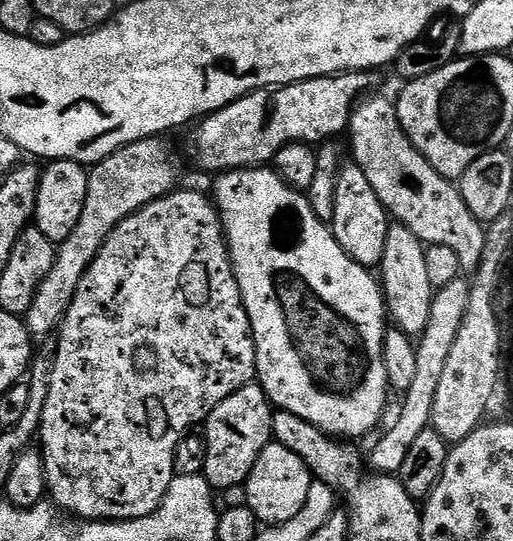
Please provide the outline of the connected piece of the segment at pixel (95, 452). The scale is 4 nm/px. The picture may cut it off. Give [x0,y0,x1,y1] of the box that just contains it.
[38,190,256,521]

